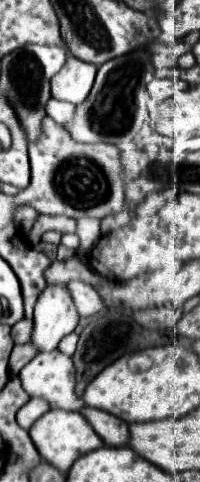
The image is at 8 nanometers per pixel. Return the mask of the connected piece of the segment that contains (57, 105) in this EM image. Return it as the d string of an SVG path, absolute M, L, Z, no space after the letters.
M56 99L48 101L48 117L52 117L64 129L72 121L74 113L76 113L76 107L70 105L70 103L66 103L66 101L56 101Z

